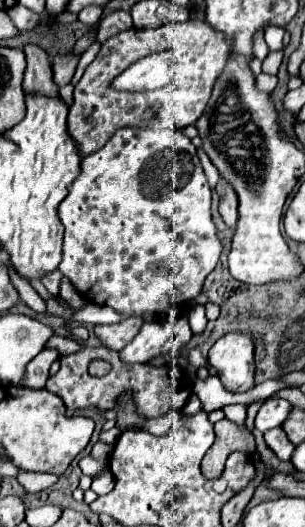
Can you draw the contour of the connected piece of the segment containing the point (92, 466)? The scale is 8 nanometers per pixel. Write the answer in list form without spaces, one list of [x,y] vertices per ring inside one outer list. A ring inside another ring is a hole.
[[[85,456],[85,458],[81,458],[79,466],[81,466],[83,474],[87,474],[87,476],[95,476],[97,472],[101,472],[101,470],[109,468],[109,466],[105,464],[105,460],[95,460],[93,456]]]

